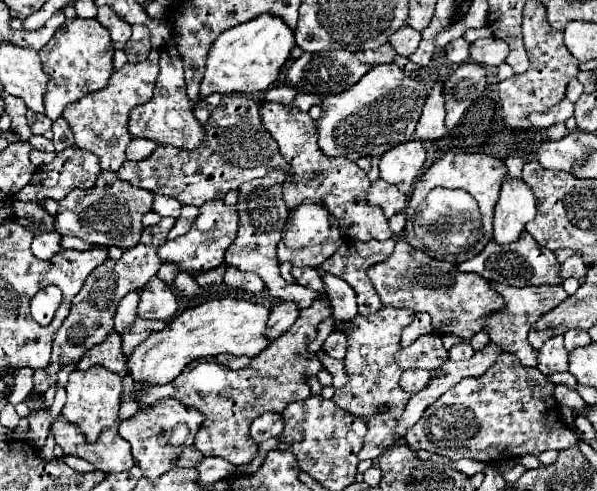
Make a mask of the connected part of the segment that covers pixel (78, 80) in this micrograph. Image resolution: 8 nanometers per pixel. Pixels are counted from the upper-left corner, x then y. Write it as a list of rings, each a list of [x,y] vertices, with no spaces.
[[[65,19],[55,31],[53,39],[39,49],[43,71],[49,75],[45,89],[45,115],[55,121],[61,117],[65,105],[79,101],[83,95],[103,89],[113,75],[113,45],[109,31],[97,19]]]

